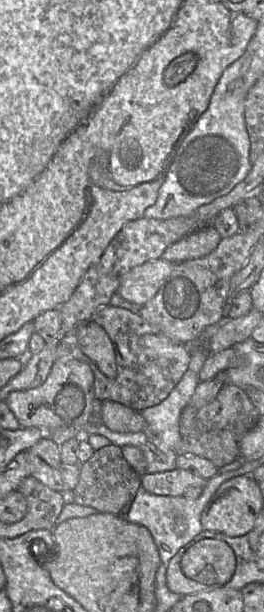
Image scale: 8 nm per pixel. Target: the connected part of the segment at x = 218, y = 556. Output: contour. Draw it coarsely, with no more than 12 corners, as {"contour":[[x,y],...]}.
{"contour":[[203,539],[183,555],[186,577],[207,583],[207,569],[224,585],[236,569],[233,549],[224,541]]}

